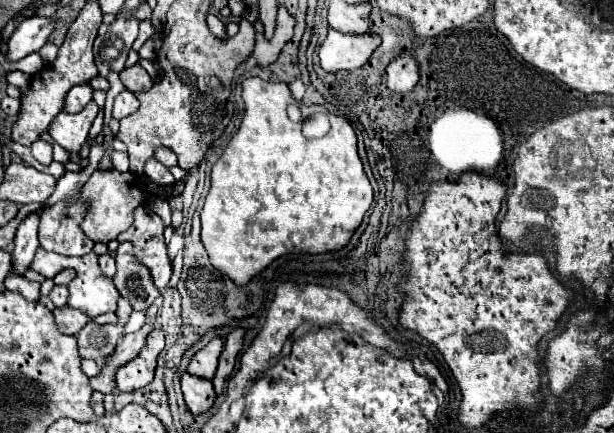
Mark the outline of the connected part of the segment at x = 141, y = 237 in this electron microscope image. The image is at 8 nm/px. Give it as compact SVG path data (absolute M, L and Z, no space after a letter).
M139 206L134 211L133 225L117 237L119 241L131 241L135 245L135 253L139 261L149 267L157 289L167 287L171 279L171 259L163 231L161 217Z

